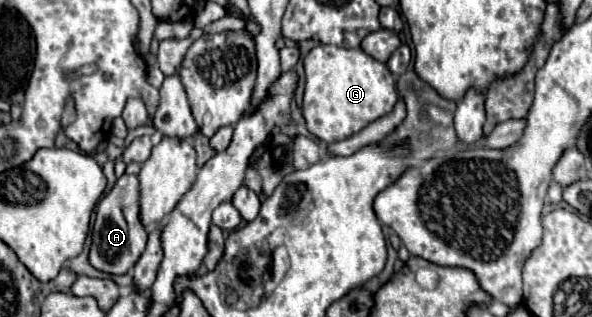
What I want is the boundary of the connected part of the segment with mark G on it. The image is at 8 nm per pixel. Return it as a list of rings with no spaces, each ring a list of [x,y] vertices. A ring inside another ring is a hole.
[[[319,45],[311,49],[305,57],[305,75],[303,117],[307,129],[323,143],[337,143],[359,133],[369,123],[391,113],[397,103],[395,81],[387,65],[359,47],[343,49],[337,45]]]

